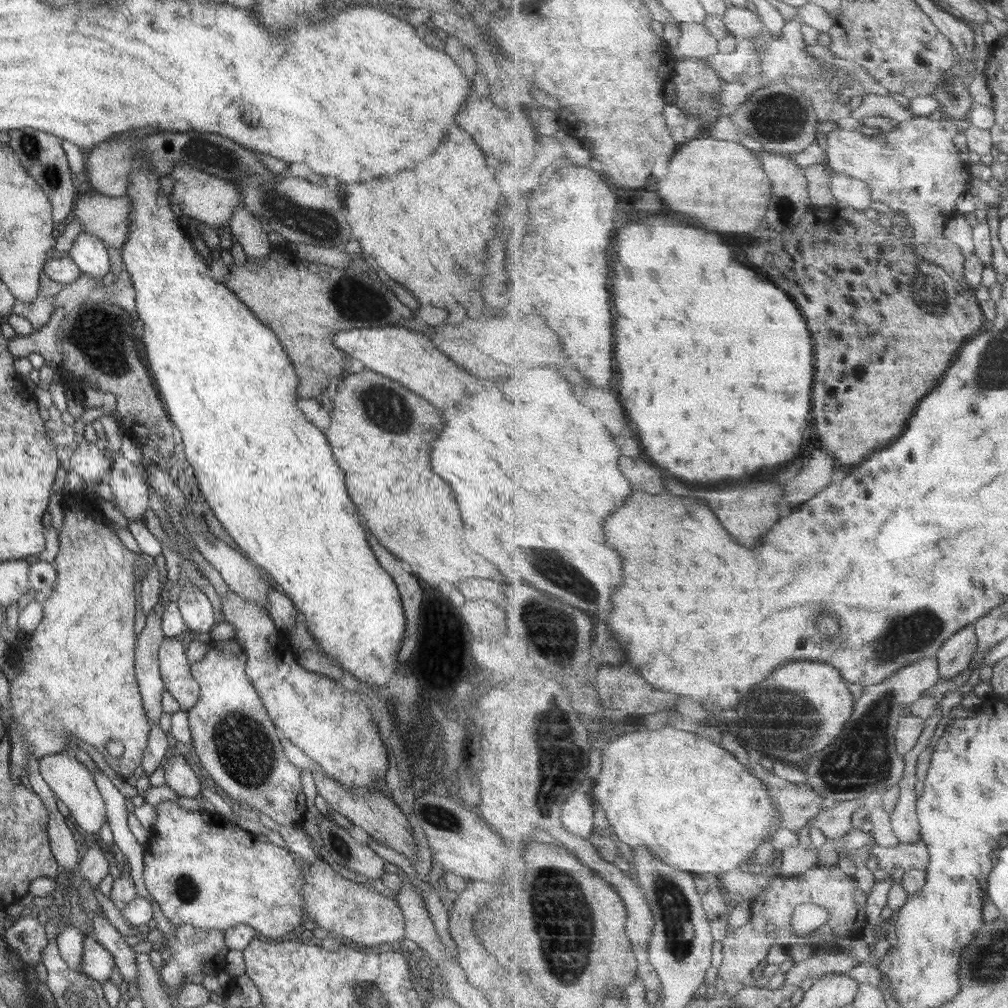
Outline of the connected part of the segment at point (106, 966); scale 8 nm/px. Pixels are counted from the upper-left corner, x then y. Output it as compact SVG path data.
M91 935L83 939L83 954L81 955L80 973L104 983L115 978L113 957Z

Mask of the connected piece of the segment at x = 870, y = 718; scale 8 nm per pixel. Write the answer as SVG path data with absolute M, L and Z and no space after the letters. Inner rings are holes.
M936 656L920 659L880 684L863 688L844 731L831 746L799 764L809 777L810 785L826 800L841 802L851 800L853 790L874 797L899 784L904 779L905 762L896 749L896 731L903 708L917 702L941 679Z

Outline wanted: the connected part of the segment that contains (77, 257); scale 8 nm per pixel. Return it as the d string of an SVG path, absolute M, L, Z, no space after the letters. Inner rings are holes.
M79 233L68 250L68 256L83 275L102 278L109 272L109 260L103 242L91 235Z

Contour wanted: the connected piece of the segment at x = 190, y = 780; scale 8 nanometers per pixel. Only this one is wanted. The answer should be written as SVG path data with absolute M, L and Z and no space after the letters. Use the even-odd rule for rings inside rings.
M183 751L180 755L175 754L171 756L162 765L164 770L164 781L167 786L179 796L185 798L193 798L200 795L201 784L193 770L185 763L182 757Z

